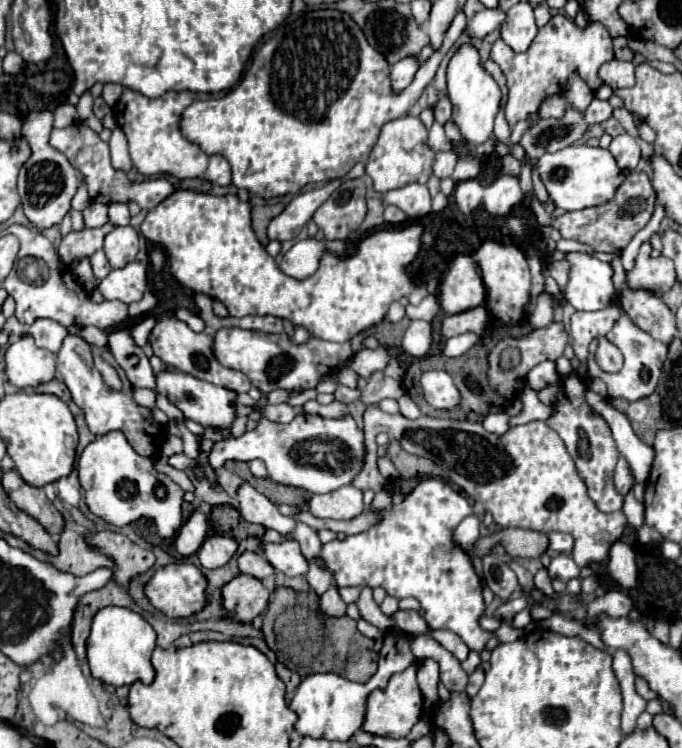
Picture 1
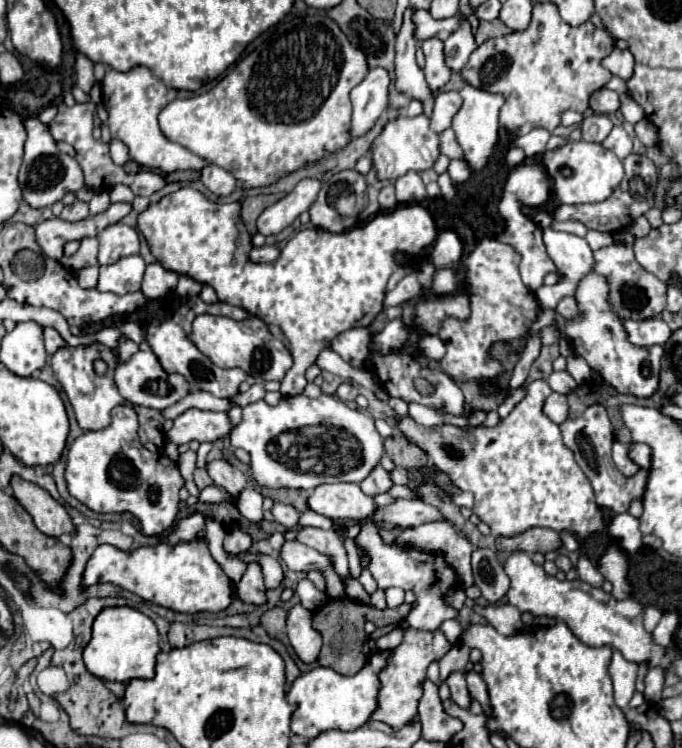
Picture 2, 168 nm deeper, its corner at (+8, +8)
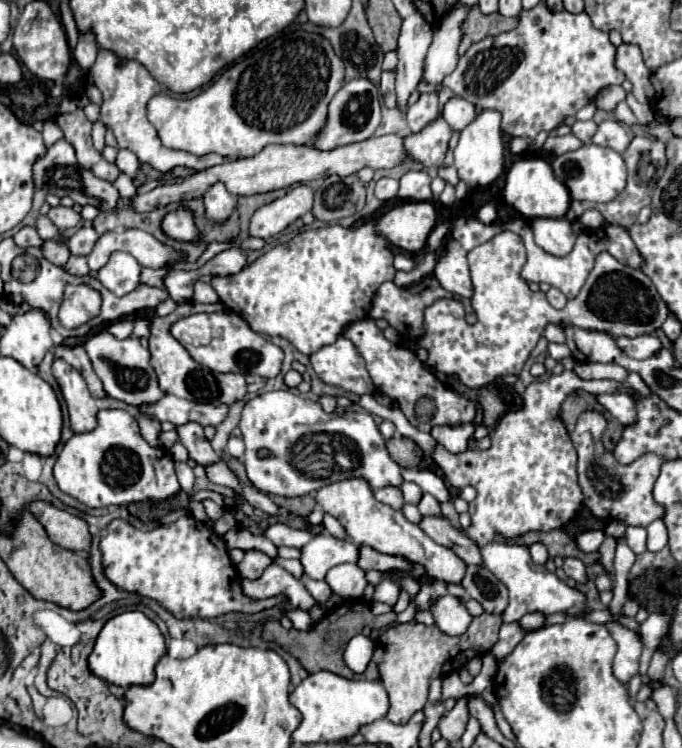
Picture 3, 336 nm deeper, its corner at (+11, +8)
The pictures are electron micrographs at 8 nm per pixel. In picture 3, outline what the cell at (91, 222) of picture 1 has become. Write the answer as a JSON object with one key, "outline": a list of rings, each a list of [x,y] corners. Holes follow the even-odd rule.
{"outline":[[[56,206],[56,208],[50,208],[48,210],[48,218],[54,222],[54,226],[58,230],[68,230],[68,228],[74,228],[78,224],[80,214],[76,214],[72,208]]]}

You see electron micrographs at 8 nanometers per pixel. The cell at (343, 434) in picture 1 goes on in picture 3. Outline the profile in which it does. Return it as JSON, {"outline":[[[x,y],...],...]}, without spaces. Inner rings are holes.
{"outline":[[[280,390],[260,394],[246,402],[240,430],[246,444],[244,466],[248,478],[266,494],[286,498],[304,496],[346,478],[366,478],[374,490],[404,482],[400,466],[390,458],[384,438],[368,412],[358,412],[358,420],[336,412],[326,414],[324,420],[324,410],[316,400]]]}

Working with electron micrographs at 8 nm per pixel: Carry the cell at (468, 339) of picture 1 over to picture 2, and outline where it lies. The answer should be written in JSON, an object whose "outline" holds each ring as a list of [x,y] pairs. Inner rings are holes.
{"outline":[[[425,336],[421,340],[421,350],[427,358],[433,358],[433,360],[441,360],[443,354],[447,352],[447,348],[443,346],[443,340],[439,336]]]}

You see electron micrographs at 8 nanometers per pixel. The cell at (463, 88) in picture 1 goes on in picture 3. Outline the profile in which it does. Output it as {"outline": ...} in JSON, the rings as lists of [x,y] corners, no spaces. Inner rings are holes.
{"outline":[[[478,110],[478,118],[460,132],[458,146],[454,148],[454,168],[458,170],[458,178],[462,182],[466,182],[466,186],[470,186],[470,188],[488,186],[490,182],[494,182],[504,172],[504,134],[502,134],[502,128],[500,128],[500,112]]]}

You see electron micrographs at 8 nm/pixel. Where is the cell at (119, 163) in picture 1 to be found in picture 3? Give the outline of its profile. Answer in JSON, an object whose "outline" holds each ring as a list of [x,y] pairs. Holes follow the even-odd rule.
{"outline":[[[118,150],[116,166],[118,166],[122,172],[126,172],[130,178],[138,178],[138,172],[140,172],[140,160],[138,160],[136,154],[132,154],[130,150]]]}

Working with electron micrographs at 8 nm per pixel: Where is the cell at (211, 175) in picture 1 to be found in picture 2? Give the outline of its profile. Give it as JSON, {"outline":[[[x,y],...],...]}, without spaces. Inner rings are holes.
{"outline":[[[207,164],[201,170],[201,180],[213,194],[219,194],[219,196],[229,196],[237,186],[233,174],[229,170],[223,170],[221,166],[215,166],[215,164]]]}

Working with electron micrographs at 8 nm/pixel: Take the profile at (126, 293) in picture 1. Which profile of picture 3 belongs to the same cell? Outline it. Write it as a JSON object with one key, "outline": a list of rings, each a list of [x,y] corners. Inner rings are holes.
{"outline":[[[114,252],[108,264],[96,274],[98,280],[116,296],[130,294],[140,284],[142,266],[126,252]]]}

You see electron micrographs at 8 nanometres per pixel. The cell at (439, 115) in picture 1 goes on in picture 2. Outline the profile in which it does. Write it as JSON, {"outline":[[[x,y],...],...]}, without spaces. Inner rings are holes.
{"outline":[[[439,92],[431,116],[431,130],[443,132],[445,128],[449,128],[451,118],[459,110],[459,106],[461,106],[461,96],[457,92]]]}

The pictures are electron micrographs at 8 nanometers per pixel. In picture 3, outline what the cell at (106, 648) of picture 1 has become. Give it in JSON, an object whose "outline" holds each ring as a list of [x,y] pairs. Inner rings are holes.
{"outline":[[[124,612],[108,620],[96,638],[90,654],[90,670],[108,684],[122,688],[148,686],[154,682],[154,666],[166,654],[166,644],[160,628],[142,612]]]}

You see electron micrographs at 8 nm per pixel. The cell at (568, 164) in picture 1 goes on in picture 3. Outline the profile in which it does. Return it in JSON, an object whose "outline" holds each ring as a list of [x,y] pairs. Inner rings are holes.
{"outline":[[[586,144],[576,152],[560,154],[552,160],[552,170],[560,182],[568,188],[572,200],[590,200],[590,202],[610,202],[626,186],[626,164],[618,152],[612,148],[602,148],[596,144]]]}

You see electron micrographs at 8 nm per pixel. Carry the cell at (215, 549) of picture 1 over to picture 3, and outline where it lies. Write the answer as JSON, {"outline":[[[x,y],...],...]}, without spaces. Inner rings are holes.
{"outline":[[[238,528],[238,530],[230,530],[226,536],[226,544],[228,548],[240,548],[240,550],[260,550],[264,554],[268,554],[270,558],[278,556],[278,548],[264,536],[256,536],[252,532],[248,532],[246,528]]]}

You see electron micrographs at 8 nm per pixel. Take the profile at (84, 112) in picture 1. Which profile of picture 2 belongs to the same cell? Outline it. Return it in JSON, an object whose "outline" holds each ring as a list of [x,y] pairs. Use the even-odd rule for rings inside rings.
{"outline":[[[77,56],[75,72],[77,72],[77,86],[87,94],[87,92],[91,90],[91,86],[95,84],[95,78],[93,78],[93,64],[91,64],[85,56]]]}

